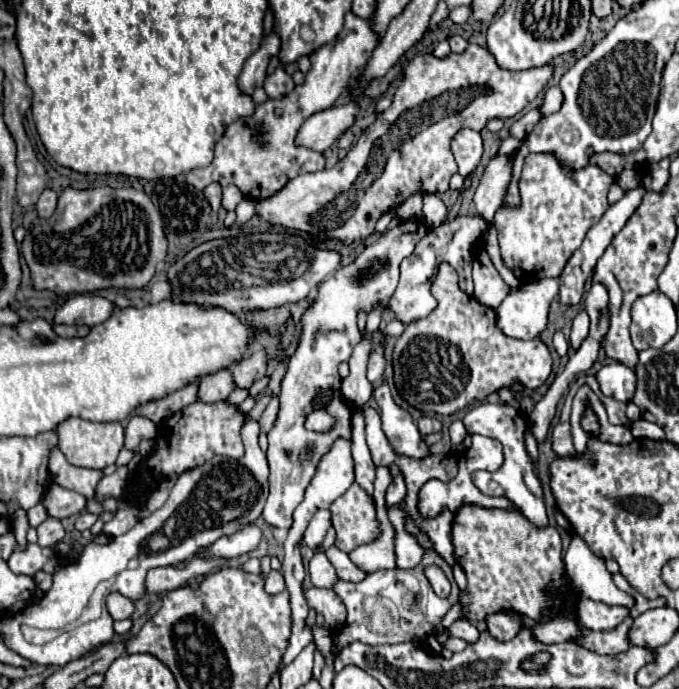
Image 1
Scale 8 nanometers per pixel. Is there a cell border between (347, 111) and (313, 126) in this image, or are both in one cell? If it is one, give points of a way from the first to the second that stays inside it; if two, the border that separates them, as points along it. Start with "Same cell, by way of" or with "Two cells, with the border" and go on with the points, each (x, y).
Same cell, by way of (330, 126)

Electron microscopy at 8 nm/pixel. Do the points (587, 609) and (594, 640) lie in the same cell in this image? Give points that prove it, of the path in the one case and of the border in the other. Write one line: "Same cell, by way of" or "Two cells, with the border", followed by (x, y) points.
Two cells, with the border (583, 628), (590, 631), (612, 631), (629, 616)

